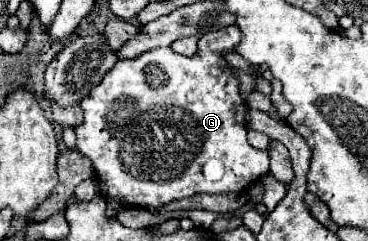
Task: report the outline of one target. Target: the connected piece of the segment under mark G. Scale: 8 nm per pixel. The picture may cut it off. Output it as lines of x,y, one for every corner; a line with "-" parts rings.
225,26
221,30
203,34
199,38
199,48
197,54
193,56
181,56
175,54
171,48
155,48
149,50
145,54
141,54
139,58
133,60
119,60
101,80
99,86
95,86
89,96
81,102
83,108
83,124
77,126
75,134
77,134
77,150
81,150
81,154
85,154
91,162
93,162
93,170
95,170
95,178
99,182
101,194
105,200
117,200
121,202
121,206
125,208
159,208
161,204
173,202
173,200
181,200
193,194
239,194
245,188
249,188
253,182
257,182
261,176
265,176
269,172
269,150
257,150
253,146
249,146
247,140
247,132
245,132
245,124
237,120
237,112
243,106
243,98
239,92
239,78
233,72
233,68
229,66
229,62
225,62
225,52
235,52
237,44
241,42
241,28
239,26

